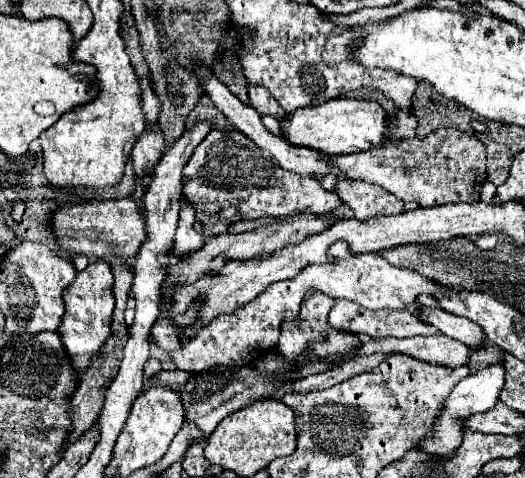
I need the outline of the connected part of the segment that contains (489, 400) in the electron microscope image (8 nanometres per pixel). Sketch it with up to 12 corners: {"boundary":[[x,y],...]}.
{"boundary":[[505,367],[471,373],[451,391],[431,433],[417,449],[451,457],[463,441],[461,423],[493,409]]}

